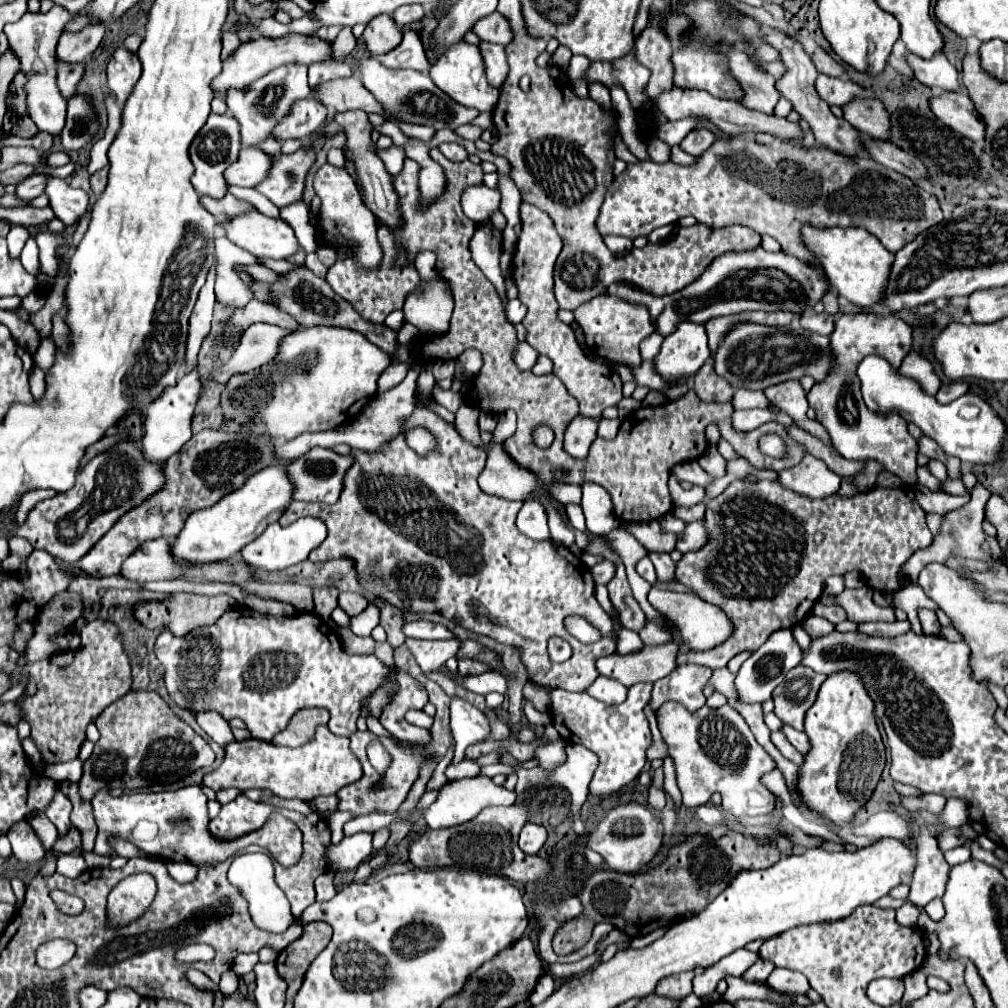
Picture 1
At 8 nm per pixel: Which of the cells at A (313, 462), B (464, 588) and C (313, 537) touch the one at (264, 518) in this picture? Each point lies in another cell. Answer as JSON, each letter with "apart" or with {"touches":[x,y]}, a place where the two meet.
{"A":{"touches":[291,481]},"B":{"touches":[284,510]},"C":{"touches":[256,537]}}

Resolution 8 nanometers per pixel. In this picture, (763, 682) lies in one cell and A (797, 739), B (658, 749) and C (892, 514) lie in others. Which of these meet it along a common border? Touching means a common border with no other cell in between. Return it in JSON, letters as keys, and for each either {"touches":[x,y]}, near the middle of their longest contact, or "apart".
{"A":"apart","B":"apart","C":{"touches":[771,634]}}

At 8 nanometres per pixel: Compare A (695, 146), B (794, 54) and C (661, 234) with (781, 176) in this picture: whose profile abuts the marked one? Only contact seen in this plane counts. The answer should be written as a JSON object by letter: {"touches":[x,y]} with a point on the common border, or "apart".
{"A":{"touches":[707,148]},"B":{"touches":[847,154]},"C":{"touches":[662,226]}}

